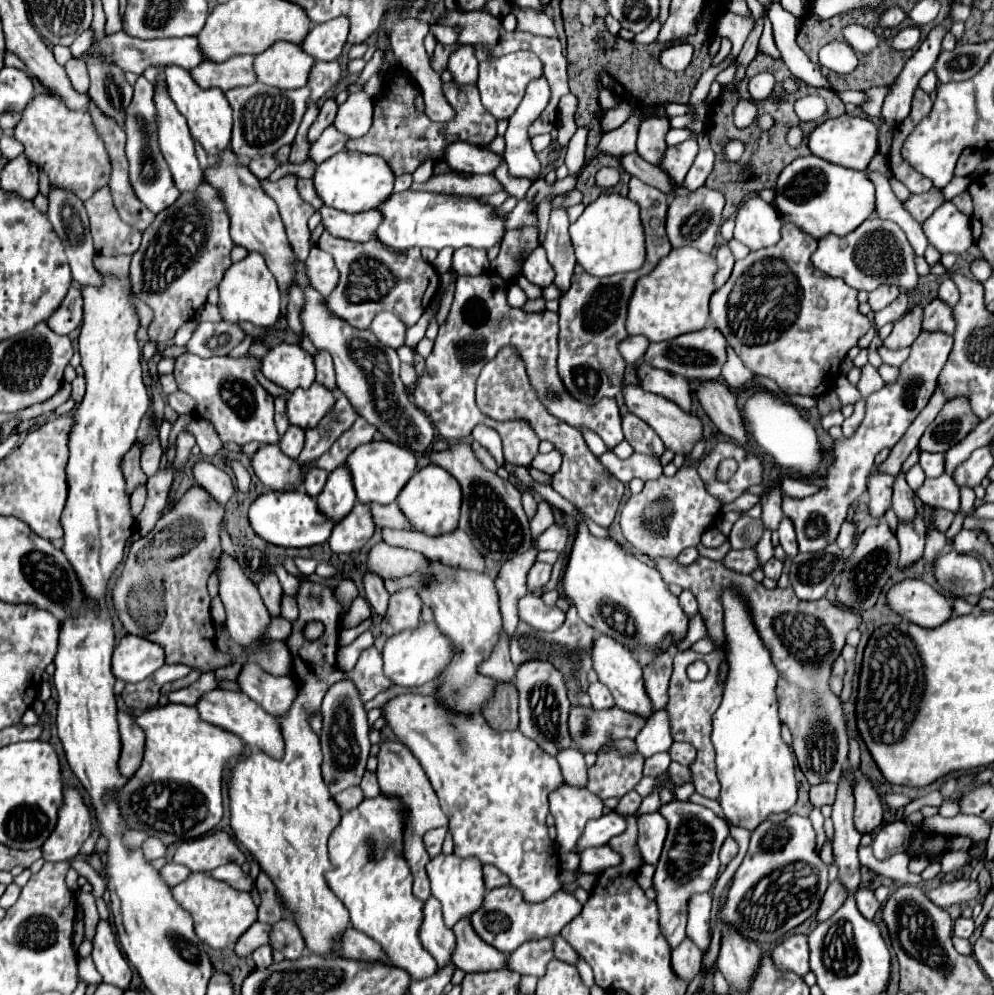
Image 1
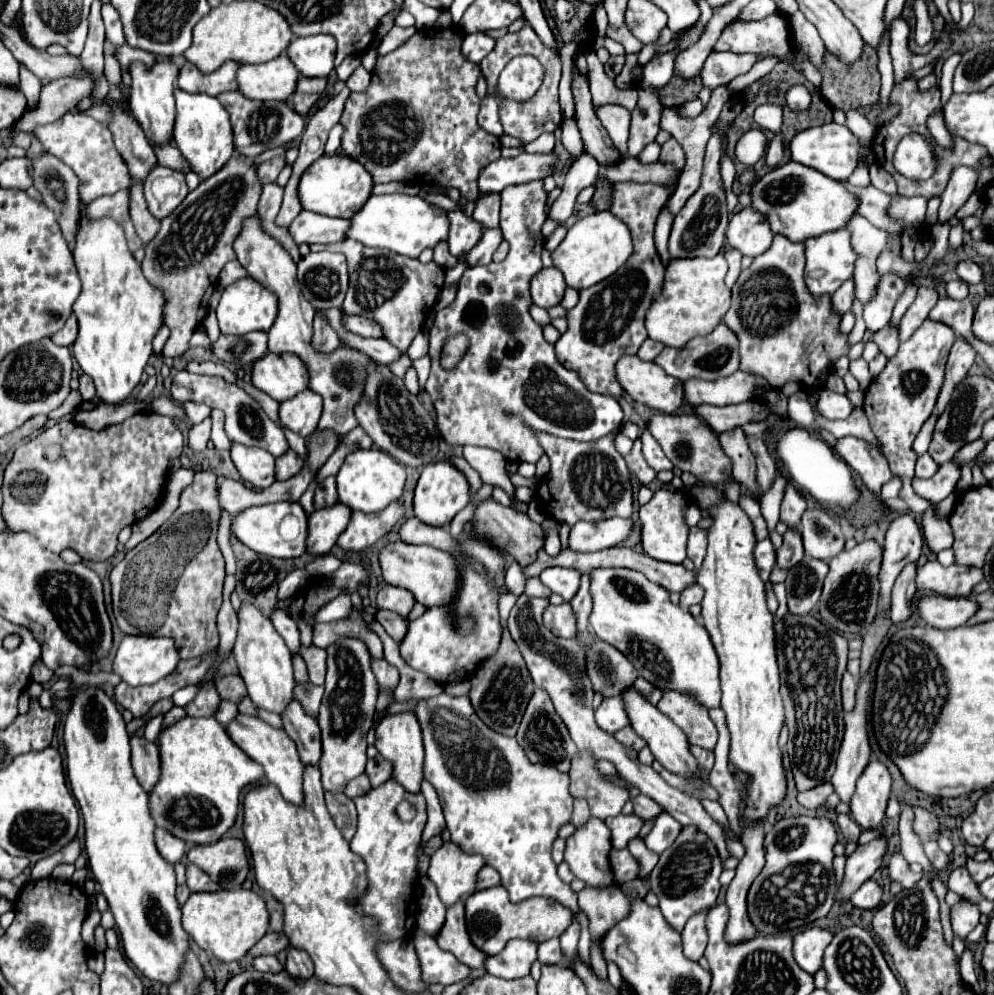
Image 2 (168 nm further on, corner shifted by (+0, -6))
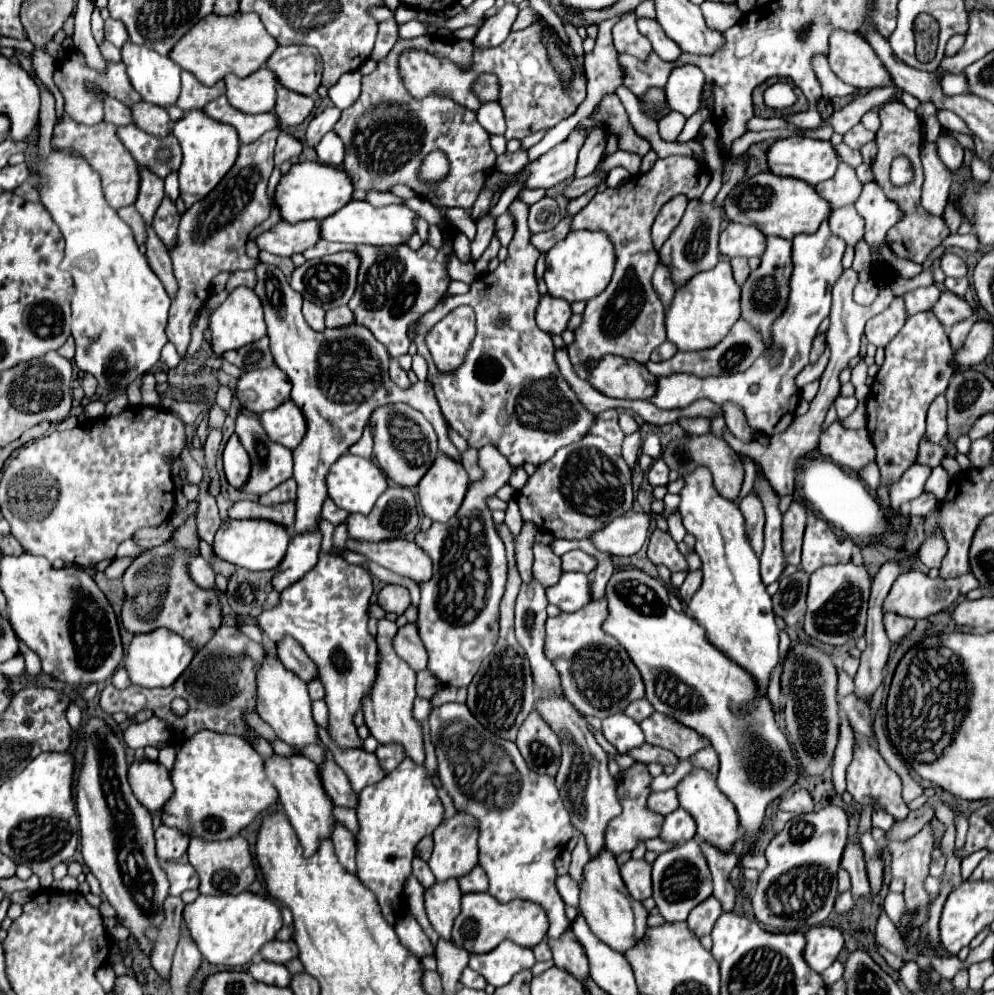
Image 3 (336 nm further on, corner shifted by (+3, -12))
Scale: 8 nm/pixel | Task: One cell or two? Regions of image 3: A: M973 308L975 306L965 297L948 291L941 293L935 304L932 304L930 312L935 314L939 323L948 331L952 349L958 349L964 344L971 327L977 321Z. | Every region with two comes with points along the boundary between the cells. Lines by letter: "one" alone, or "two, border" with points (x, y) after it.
A: two, border (974, 318), (961, 319), (947, 330)

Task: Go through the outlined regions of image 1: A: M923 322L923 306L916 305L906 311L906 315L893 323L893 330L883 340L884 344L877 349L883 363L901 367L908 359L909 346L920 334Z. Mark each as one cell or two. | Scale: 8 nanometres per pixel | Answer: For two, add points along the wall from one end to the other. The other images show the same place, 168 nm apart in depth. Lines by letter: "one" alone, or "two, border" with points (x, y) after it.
A: two, border (882, 345), (890, 349), (908, 347)

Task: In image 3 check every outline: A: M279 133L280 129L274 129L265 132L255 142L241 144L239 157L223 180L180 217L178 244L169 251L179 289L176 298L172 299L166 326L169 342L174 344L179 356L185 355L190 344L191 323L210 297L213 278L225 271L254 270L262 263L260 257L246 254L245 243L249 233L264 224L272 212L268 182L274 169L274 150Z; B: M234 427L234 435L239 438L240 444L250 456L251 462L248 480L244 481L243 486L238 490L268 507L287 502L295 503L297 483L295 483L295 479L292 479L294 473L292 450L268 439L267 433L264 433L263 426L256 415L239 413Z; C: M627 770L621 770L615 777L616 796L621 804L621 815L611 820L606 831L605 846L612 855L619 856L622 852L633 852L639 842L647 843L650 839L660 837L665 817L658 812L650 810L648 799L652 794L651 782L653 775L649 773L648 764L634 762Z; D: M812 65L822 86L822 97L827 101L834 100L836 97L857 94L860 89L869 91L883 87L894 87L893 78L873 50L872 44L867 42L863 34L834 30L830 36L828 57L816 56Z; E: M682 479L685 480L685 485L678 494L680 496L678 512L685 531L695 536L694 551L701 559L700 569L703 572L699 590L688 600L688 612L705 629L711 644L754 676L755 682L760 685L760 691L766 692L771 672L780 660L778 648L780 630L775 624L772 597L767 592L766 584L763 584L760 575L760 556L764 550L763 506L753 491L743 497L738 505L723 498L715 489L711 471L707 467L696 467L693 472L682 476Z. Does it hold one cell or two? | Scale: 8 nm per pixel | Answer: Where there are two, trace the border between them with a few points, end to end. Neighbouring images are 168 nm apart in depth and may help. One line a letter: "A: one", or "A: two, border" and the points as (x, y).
A: one
B: two, border (291, 479), (287, 479), (256, 499)
C: one
D: two, border (828, 57), (827, 62), (830, 69), (838, 77), (846, 83), (855, 86), (858, 90)
E: two, border (738, 505), (744, 519), (747, 541), (750, 544), (751, 550), (759, 557)

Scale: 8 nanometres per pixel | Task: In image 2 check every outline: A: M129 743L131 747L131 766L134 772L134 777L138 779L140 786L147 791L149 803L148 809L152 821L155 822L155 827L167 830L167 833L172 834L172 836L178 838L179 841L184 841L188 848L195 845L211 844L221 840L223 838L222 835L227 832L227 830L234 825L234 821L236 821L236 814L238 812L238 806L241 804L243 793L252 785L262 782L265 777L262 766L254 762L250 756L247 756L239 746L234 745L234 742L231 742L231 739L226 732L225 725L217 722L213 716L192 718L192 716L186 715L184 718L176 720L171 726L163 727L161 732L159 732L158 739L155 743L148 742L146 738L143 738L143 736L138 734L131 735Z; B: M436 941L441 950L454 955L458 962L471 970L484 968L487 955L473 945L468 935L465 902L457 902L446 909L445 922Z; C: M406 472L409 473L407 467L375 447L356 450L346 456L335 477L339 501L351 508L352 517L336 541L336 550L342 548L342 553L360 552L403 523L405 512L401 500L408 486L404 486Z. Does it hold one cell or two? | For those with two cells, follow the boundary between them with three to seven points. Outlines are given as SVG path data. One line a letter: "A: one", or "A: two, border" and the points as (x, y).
A: two, border (156, 741), (158, 748), (158, 777), (147, 791)
B: one
C: two, border (400, 501), (392, 501), (384, 509), (377, 512), (352, 511)

